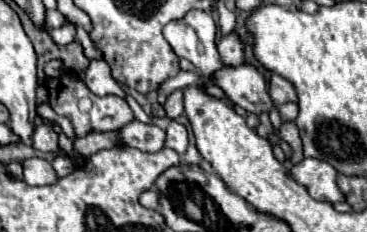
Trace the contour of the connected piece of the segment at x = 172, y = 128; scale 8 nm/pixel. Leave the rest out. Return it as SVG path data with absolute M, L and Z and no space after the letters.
M171 121L169 127L167 127L167 139L165 139L165 145L175 149L179 155L183 155L187 151L187 127L177 123L177 121Z

